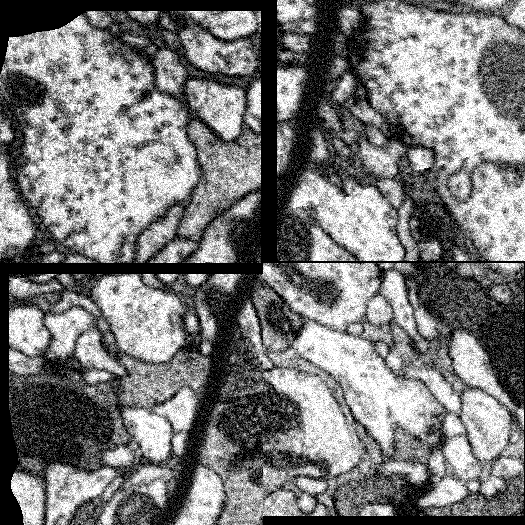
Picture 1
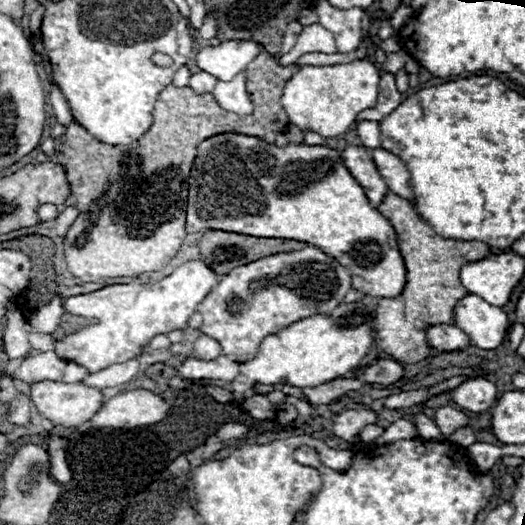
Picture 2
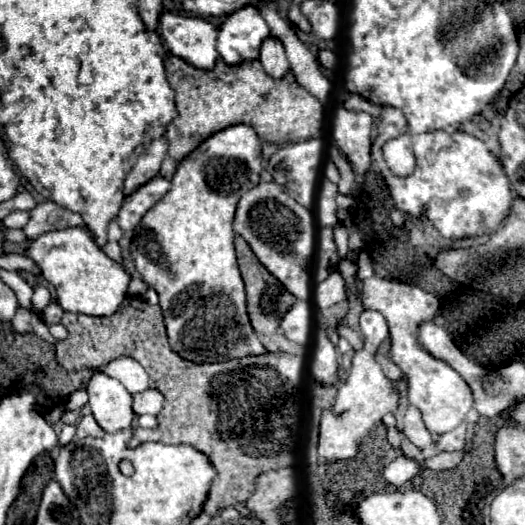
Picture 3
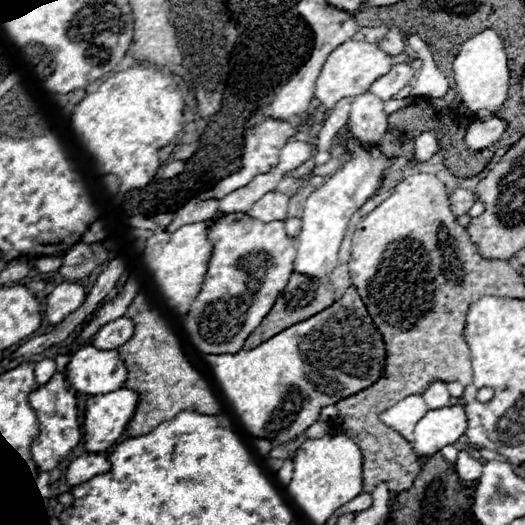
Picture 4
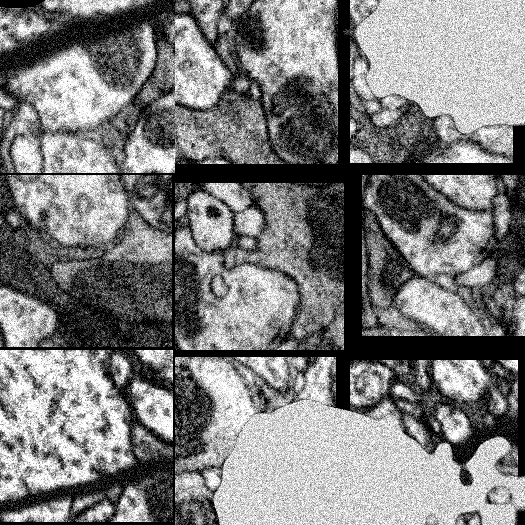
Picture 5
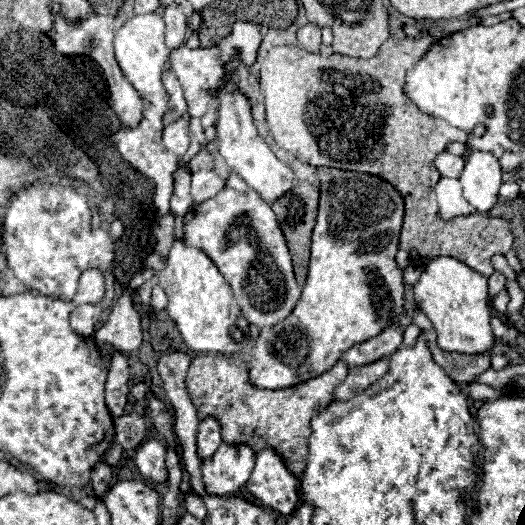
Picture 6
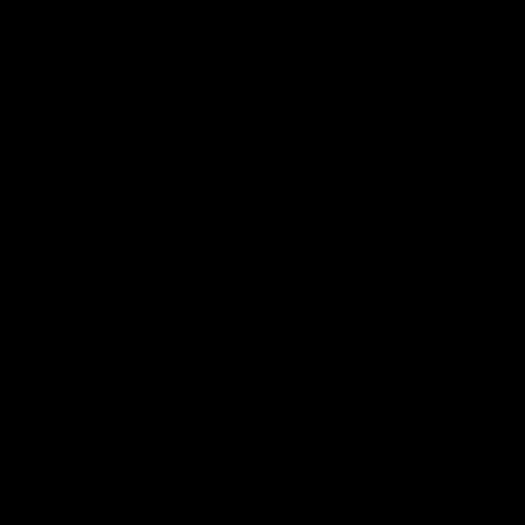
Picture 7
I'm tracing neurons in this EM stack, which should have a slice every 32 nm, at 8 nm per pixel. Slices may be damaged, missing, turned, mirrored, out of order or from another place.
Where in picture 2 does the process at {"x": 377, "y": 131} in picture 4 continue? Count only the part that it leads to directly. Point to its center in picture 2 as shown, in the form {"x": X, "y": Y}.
{"x": 72, "y": 373}

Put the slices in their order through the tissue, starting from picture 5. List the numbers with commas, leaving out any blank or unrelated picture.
5, 3, 6, 4, 1, 2

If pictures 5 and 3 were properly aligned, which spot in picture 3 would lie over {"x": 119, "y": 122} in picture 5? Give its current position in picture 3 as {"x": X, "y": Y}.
{"x": 488, "y": 112}

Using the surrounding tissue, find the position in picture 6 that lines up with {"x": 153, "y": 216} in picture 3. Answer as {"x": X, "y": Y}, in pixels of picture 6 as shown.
{"x": 369, "y": 333}

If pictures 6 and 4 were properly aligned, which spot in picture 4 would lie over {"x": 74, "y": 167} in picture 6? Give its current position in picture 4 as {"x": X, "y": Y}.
{"x": 203, "y": 96}

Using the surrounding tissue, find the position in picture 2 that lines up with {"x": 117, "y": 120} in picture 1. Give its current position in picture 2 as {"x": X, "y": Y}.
{"x": 514, "y": 185}

